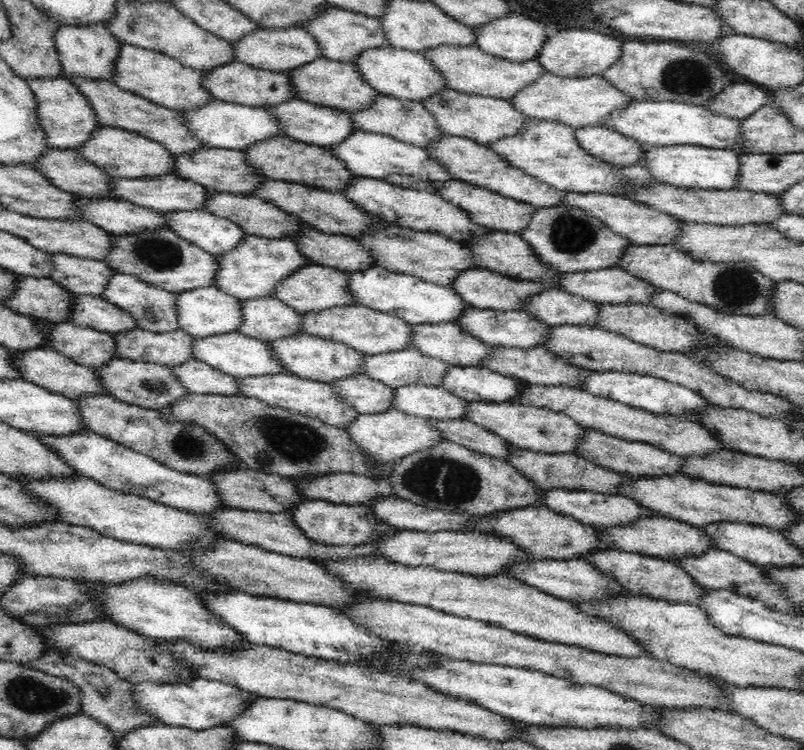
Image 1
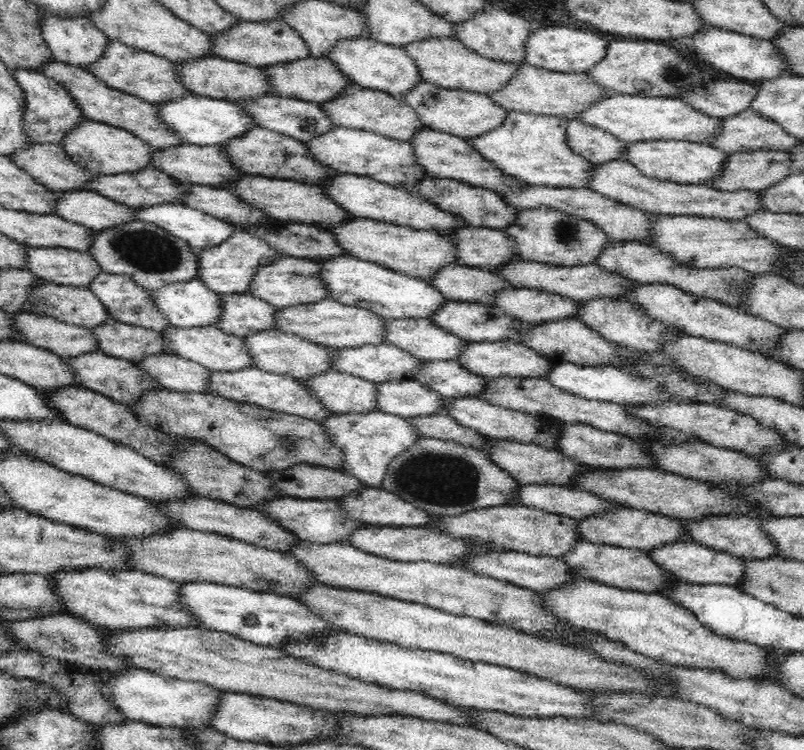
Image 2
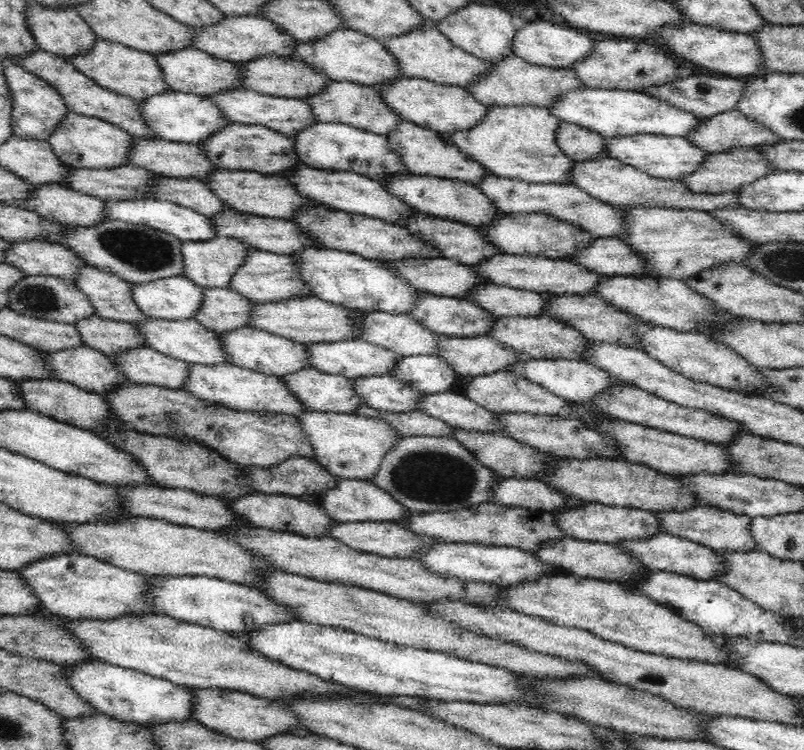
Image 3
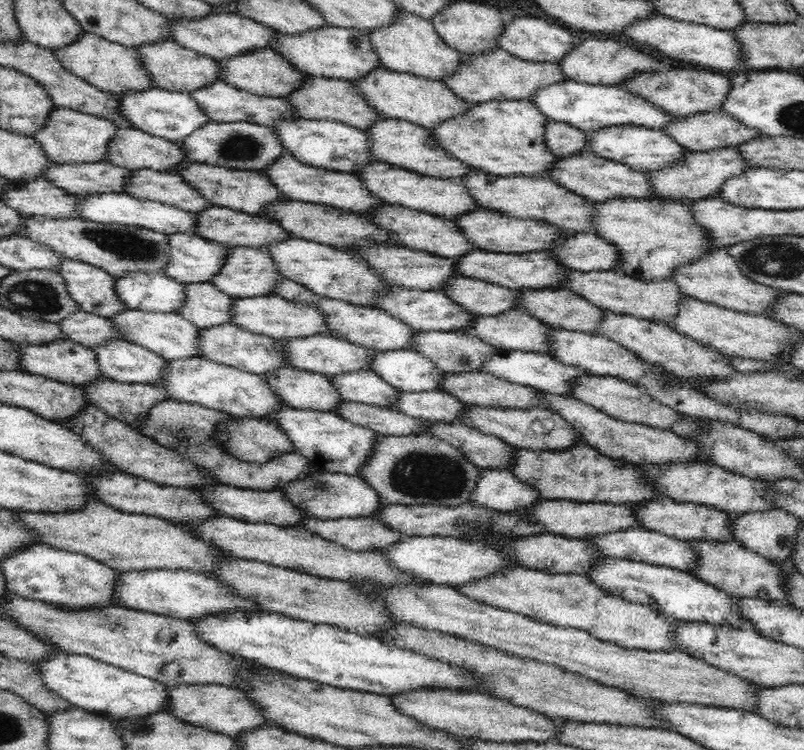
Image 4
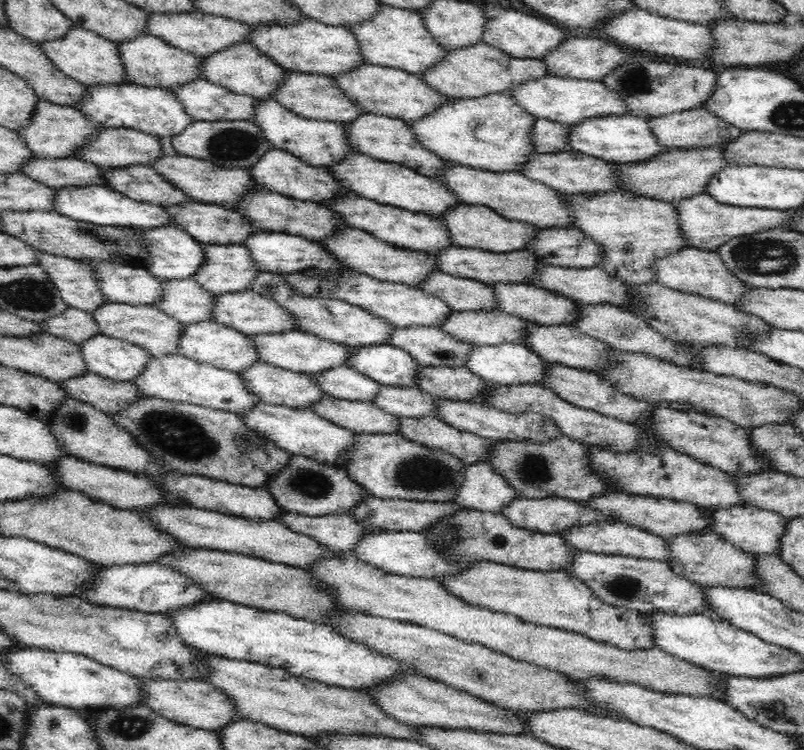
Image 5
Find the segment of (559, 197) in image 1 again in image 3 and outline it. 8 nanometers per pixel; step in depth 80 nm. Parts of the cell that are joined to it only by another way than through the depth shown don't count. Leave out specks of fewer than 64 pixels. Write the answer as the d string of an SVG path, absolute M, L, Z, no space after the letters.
M402 121L397 129L388 133L385 138L389 142L389 148L399 154L403 165L413 174L457 179L472 185L480 184L482 178L490 174L489 170L486 170L479 162L462 154L453 142L445 139L442 133L418 126L412 121Z

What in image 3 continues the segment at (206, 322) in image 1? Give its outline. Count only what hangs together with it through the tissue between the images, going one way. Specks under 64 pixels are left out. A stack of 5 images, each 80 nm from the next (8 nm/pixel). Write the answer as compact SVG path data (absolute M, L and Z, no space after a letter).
M180 275L149 283L131 283L136 306L147 316L168 319L193 319L203 305L202 286Z

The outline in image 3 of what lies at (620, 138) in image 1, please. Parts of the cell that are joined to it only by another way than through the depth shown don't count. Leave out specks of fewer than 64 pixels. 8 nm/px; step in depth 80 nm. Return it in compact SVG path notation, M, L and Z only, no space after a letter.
M560 121L555 132L556 144L574 161L588 160L605 154L605 138L577 124Z

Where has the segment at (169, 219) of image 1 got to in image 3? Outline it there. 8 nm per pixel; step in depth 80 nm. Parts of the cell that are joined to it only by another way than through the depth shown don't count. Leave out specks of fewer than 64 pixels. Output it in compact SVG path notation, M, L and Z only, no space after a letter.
M142 198L109 200L105 201L104 212L103 215L108 220L121 220L122 222L146 225L150 228L167 232L181 241L205 241L218 237L215 236L215 228L209 217L170 201Z

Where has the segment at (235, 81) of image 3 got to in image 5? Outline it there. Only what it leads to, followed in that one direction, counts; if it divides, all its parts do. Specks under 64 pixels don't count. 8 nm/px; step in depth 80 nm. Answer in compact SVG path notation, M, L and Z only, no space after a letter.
M138 36L134 40L117 42L116 47L120 49L119 55L122 59L125 76L129 82L134 84L168 89L196 79L202 79L201 57L172 47L156 36Z

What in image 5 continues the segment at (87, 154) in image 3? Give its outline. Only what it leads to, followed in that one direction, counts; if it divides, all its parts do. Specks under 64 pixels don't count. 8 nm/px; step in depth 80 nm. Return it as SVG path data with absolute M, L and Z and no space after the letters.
M40 99L29 123L25 127L20 127L17 133L25 140L33 156L61 159L74 157L75 150L83 144L87 145L98 131L103 131L104 127L106 126L86 118L74 106L54 104L46 99Z

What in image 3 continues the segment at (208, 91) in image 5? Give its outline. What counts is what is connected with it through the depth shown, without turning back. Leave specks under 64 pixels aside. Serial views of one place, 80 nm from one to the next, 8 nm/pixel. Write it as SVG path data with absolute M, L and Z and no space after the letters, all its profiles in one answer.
M244 87L226 89L204 97L209 97L214 104L217 104L222 114L231 122L268 127L293 139L304 127L317 123L311 107L303 99L270 96Z

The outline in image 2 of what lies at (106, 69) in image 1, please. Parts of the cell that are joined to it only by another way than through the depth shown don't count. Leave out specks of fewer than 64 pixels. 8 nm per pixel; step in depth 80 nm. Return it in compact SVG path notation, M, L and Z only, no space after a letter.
M44 14L44 18L41 20L41 29L42 37L44 37L54 59L86 70L102 56L106 46L112 44L110 39L102 31L98 31L96 25L88 17L58 17Z

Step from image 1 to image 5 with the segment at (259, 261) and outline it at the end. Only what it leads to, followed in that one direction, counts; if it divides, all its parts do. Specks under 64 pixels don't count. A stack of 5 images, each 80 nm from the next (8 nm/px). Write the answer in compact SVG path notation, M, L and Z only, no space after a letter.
M172 225L161 226L151 229L140 229L140 233L144 235L145 242L145 252L147 255L143 260L142 266L148 271L151 272L154 276L160 279L190 279L194 273L199 271L201 264L204 260L203 250L201 243L199 243L191 234L184 232L183 230L178 230Z

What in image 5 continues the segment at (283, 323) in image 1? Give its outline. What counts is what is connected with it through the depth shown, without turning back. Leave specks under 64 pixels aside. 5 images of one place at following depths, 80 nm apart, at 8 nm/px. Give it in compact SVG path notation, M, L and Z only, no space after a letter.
M165 279L163 297L153 306L182 324L213 321L213 311L217 295L208 292L194 279Z

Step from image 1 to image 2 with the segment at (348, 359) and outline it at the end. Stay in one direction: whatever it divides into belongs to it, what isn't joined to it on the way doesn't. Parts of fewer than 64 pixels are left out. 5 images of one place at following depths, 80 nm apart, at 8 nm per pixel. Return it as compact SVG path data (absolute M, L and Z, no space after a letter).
M278 329L250 333L241 339L245 342L245 348L253 358L253 366L264 372L289 375L301 381L308 380L316 374L334 370L333 356L338 348L314 344L309 340L286 334Z

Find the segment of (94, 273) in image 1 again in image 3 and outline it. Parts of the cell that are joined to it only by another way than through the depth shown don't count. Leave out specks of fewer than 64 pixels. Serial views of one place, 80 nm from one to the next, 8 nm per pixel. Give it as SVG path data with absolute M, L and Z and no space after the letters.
M28 240L9 243L9 247L5 250L5 263L19 268L26 275L48 275L72 280L82 267L88 265L79 254L57 242Z

